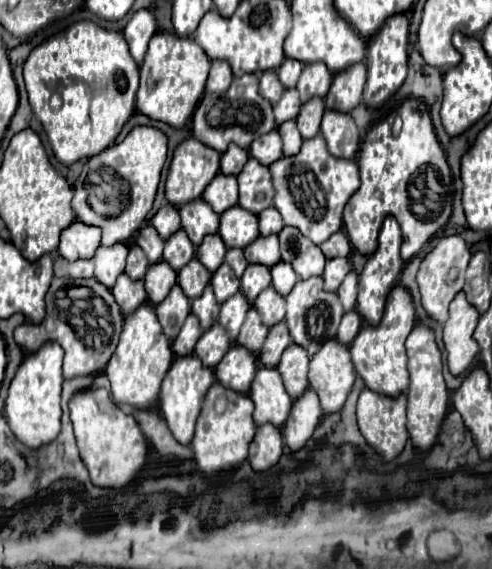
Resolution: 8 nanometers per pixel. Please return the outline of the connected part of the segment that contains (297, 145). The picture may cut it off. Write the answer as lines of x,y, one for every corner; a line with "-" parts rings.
295,120
283,122
283,124
277,128
277,132
279,132
281,140
283,140
283,154
285,154
285,156
293,156
293,154
297,154
297,152
301,150
303,138
301,138
301,134
299,134
299,130
297,130

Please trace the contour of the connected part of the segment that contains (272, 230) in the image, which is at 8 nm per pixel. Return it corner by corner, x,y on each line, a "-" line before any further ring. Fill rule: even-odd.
267,208
265,212
259,214
259,232
261,236
269,236
269,234
277,234
283,228
283,220
281,214
277,212
277,208

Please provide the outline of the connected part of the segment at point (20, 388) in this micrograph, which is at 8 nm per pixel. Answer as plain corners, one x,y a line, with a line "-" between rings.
47,342
37,352
25,356
25,360
15,372
15,378
9,384
5,400
5,418
17,440
21,440
29,448
39,448
43,444
53,442
61,430
61,362
63,348
57,342

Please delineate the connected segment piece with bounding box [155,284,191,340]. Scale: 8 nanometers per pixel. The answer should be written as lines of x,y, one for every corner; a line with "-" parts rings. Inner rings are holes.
175,284
171,288
171,292
167,294
167,298
155,306
161,328
163,328
165,336
169,336
169,340
173,340
173,336
177,336
177,332
181,330
181,324
185,322
185,316
189,316
189,310
191,310
189,304
191,304
191,300
185,296
181,286

